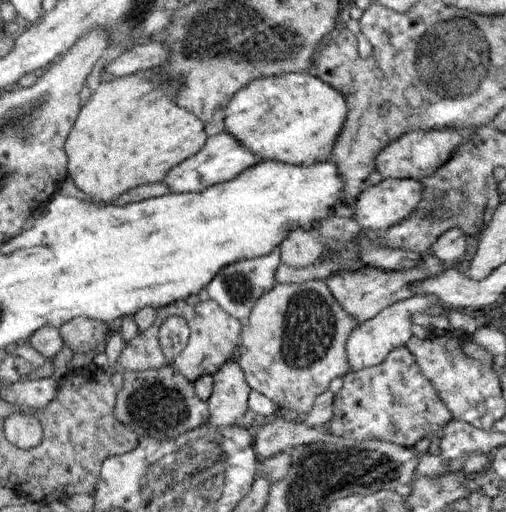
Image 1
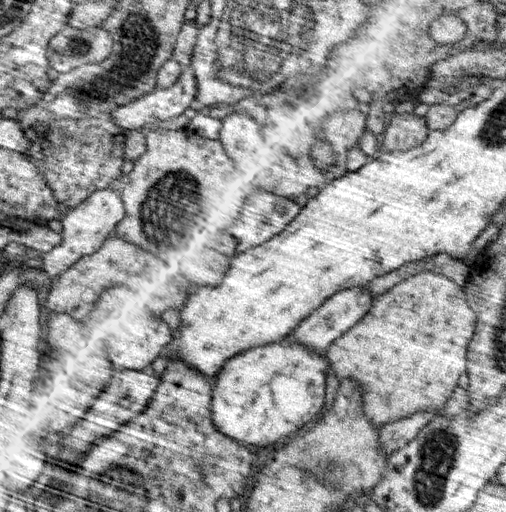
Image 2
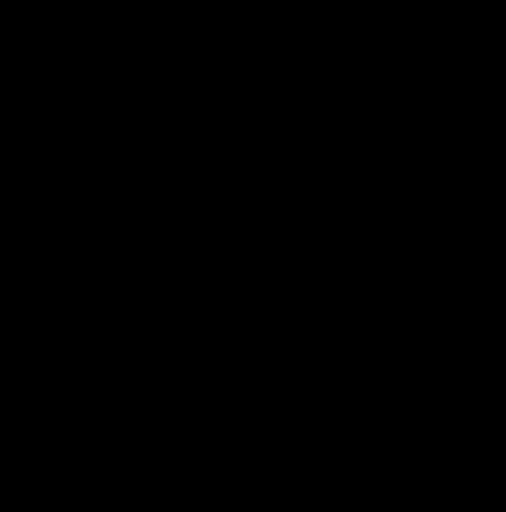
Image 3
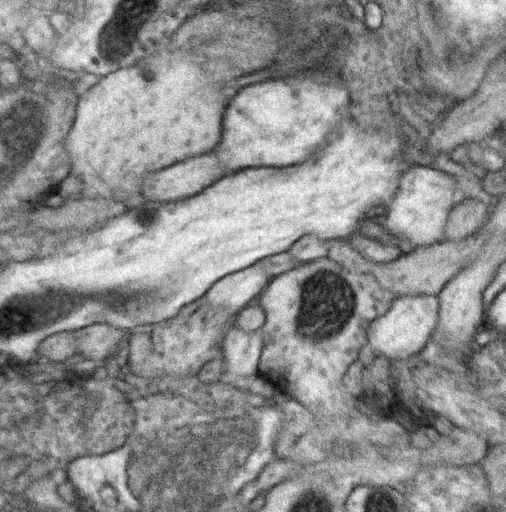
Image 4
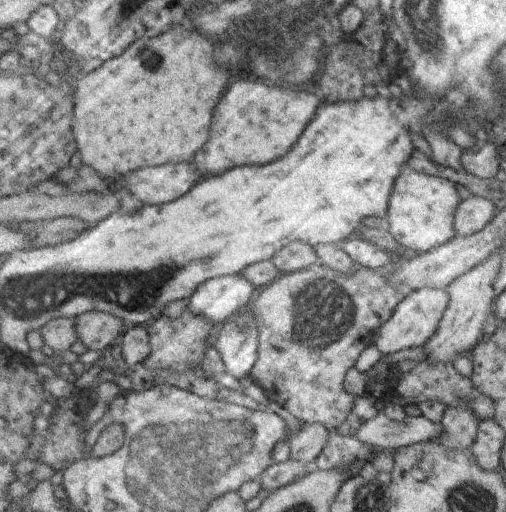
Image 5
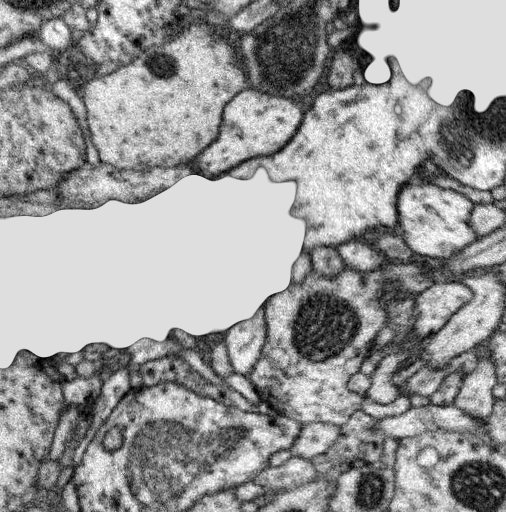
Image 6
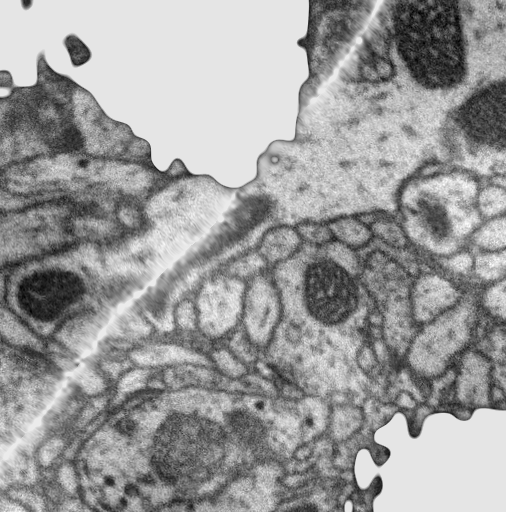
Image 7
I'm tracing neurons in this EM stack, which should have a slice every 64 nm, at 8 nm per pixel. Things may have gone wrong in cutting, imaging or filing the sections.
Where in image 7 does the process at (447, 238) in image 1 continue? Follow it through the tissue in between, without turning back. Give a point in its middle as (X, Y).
(497, 202)

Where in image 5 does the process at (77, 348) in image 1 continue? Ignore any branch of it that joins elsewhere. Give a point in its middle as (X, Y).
(97, 330)

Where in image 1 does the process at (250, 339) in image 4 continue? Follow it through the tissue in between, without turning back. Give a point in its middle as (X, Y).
(229, 403)

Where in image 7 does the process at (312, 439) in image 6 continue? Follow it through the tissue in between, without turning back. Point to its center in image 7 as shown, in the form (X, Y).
(347, 421)

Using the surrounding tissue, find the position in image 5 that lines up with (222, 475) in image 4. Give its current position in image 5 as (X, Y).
(220, 474)

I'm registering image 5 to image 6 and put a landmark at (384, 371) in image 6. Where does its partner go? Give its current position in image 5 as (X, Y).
(378, 370)

